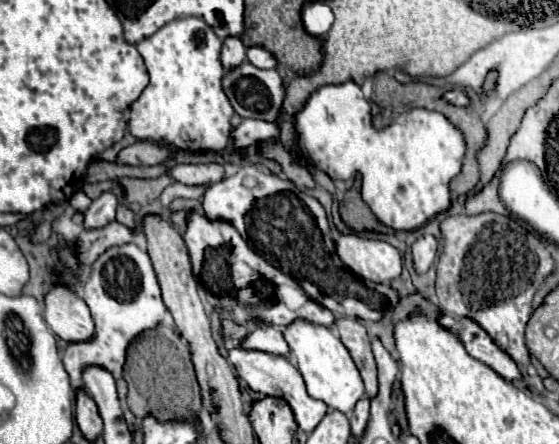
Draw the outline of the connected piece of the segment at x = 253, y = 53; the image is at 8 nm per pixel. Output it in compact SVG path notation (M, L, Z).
M250 47L248 49L248 61L252 61L252 65L262 67L262 69L272 69L276 67L276 59L272 57L272 53L268 53L262 47Z

